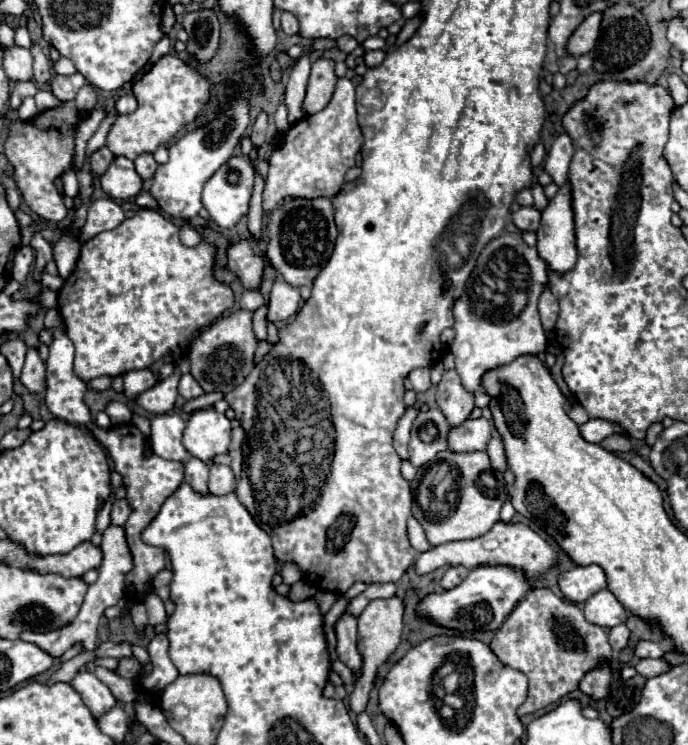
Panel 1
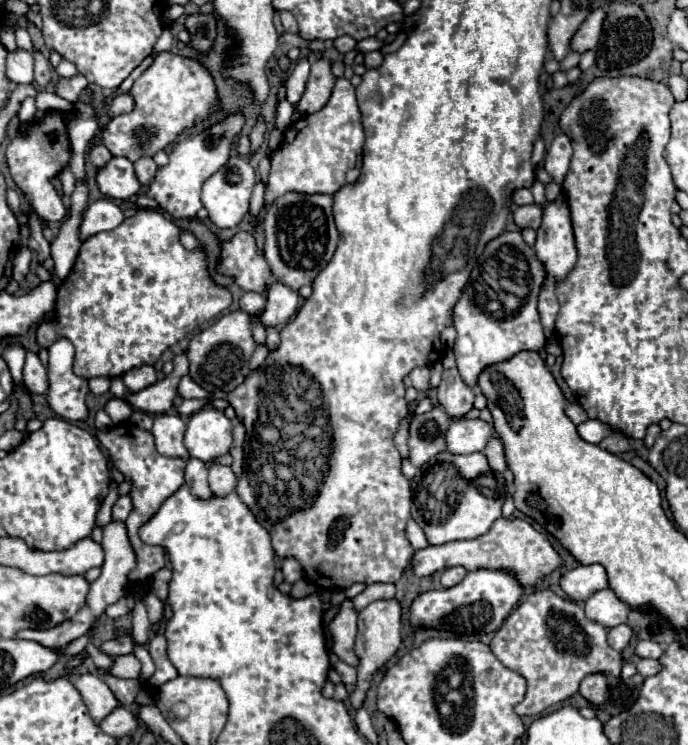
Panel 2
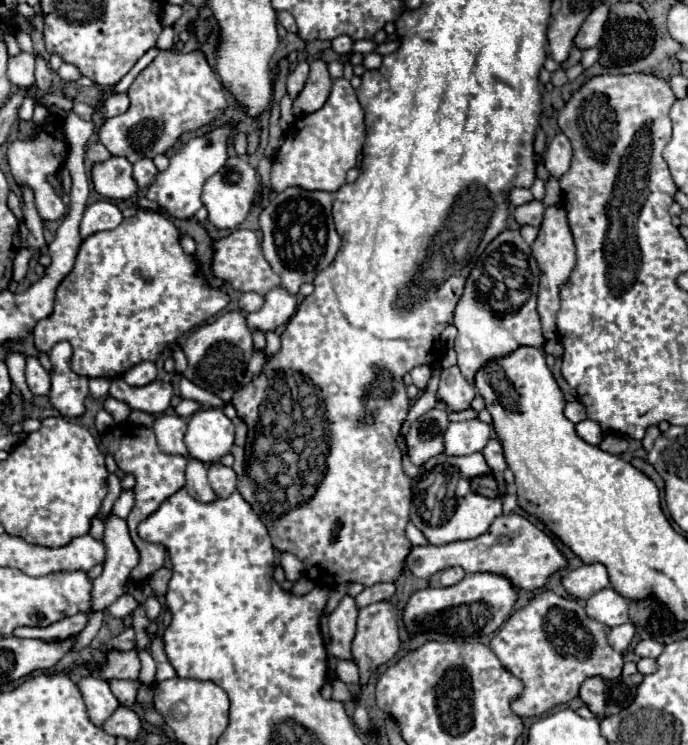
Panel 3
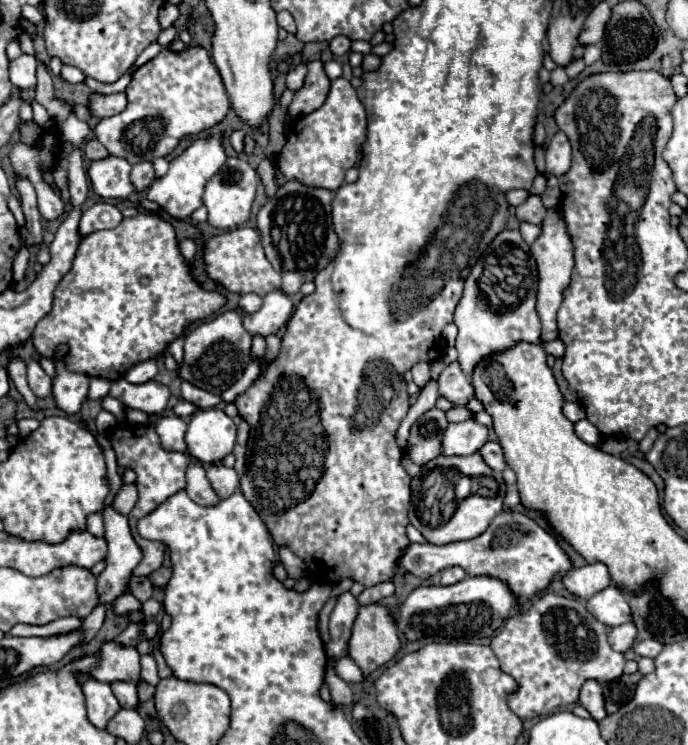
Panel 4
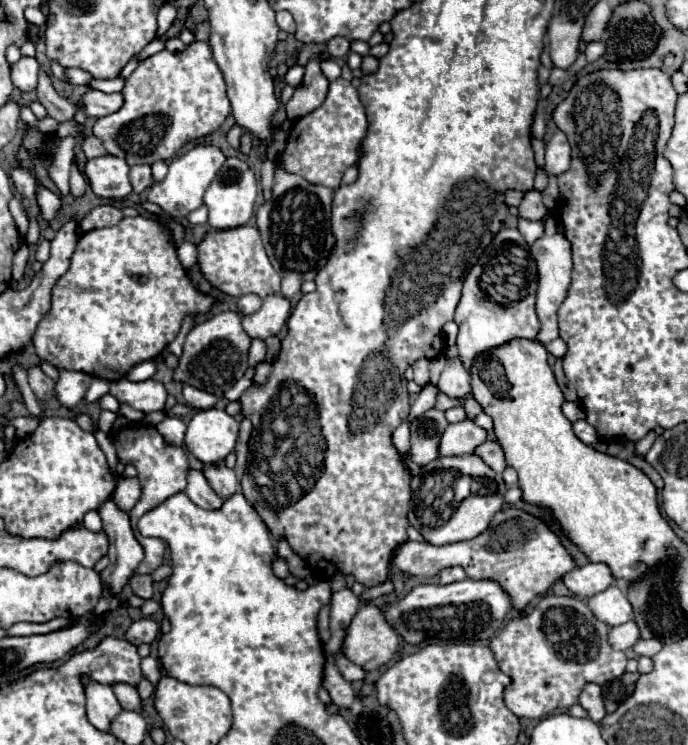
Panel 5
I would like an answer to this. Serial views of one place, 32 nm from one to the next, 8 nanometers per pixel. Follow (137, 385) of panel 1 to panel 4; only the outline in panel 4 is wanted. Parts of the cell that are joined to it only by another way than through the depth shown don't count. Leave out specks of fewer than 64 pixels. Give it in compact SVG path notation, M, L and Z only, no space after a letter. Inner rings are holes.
M146 360L146 362L140 362L140 364L132 366L126 372L124 378L128 382L132 382L132 384L144 384L144 382L150 382L154 376L156 376L156 362L154 360Z

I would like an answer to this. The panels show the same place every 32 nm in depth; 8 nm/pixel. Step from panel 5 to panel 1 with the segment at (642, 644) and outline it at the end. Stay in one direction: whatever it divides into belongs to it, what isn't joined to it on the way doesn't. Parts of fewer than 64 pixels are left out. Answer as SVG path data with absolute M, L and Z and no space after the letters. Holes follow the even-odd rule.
M638 642L634 654L638 658L662 658L664 650L656 642Z

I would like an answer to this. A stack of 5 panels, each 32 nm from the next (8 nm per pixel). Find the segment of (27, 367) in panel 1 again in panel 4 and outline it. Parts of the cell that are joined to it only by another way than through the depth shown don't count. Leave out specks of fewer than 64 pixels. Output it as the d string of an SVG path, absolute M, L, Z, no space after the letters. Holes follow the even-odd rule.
M36 360L28 362L28 386L38 398L46 398L52 394L52 378L42 370Z

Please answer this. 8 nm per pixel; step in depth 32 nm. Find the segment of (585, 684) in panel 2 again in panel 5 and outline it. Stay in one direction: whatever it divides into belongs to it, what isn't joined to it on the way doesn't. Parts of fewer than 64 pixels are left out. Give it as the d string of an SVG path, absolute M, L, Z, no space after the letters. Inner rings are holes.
M586 684L580 694L580 706L590 714L594 722L600 722L606 716L602 702L602 688L598 684Z

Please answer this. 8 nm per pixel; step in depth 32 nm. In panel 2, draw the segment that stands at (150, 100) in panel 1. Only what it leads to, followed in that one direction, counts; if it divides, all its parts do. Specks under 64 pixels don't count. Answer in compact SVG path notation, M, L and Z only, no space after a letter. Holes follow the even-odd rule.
M172 52L158 54L152 66L134 82L130 94L136 108L130 114L114 116L104 130L104 146L114 156L124 156L130 162L142 156L154 156L158 150L172 144L184 128L204 120L218 104L218 92L210 72L196 58Z

